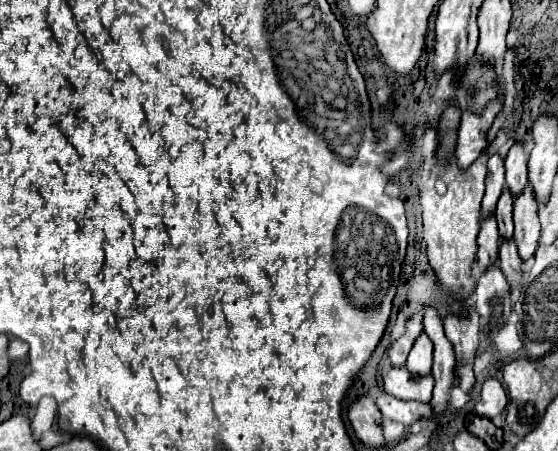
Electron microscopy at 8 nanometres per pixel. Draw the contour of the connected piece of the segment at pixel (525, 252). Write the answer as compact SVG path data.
M524 186L524 194L514 198L514 240L518 244L518 252L522 260L534 256L538 248L540 222L538 222L538 206L536 198L532 198L532 186Z

